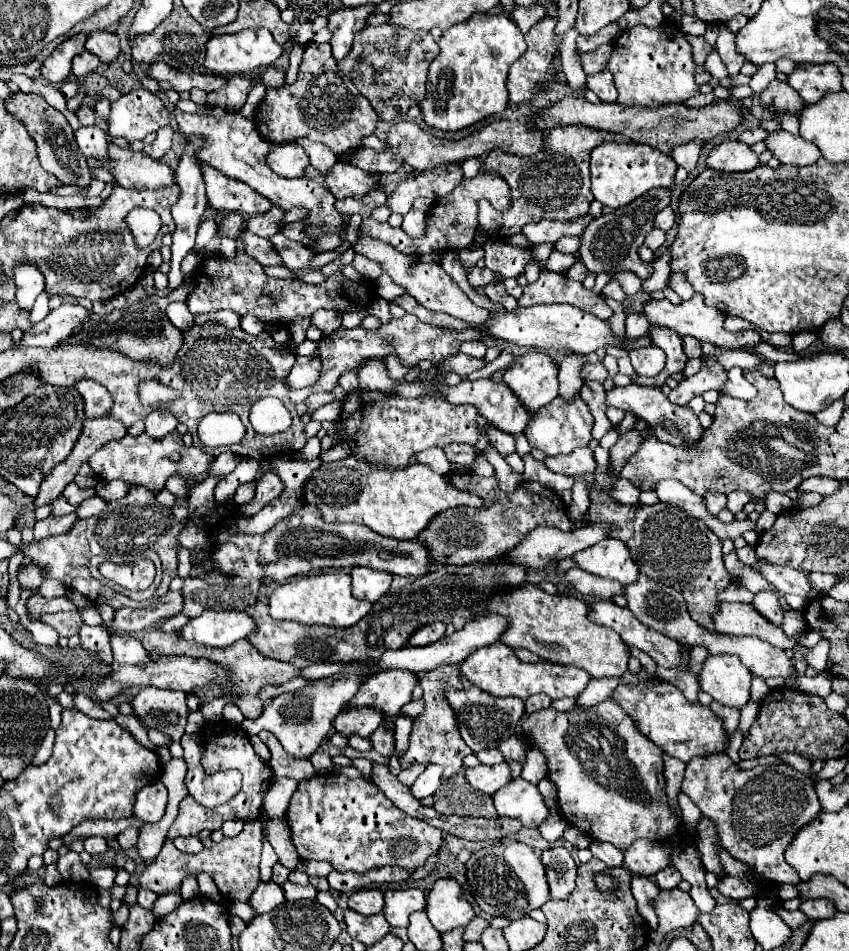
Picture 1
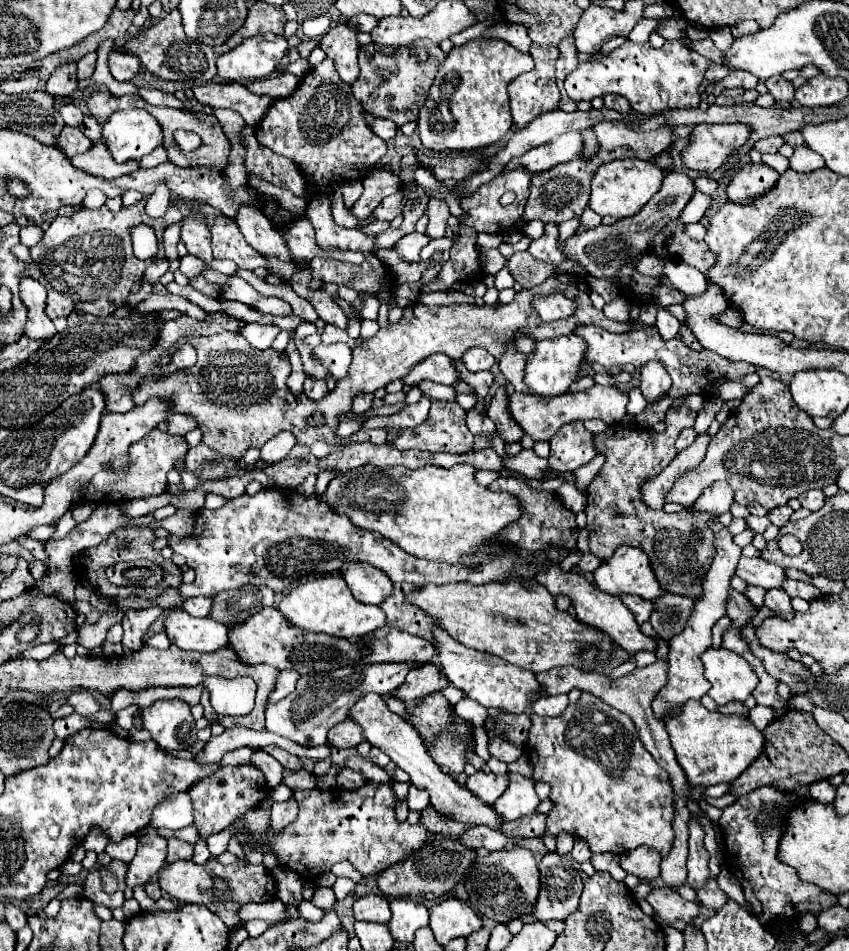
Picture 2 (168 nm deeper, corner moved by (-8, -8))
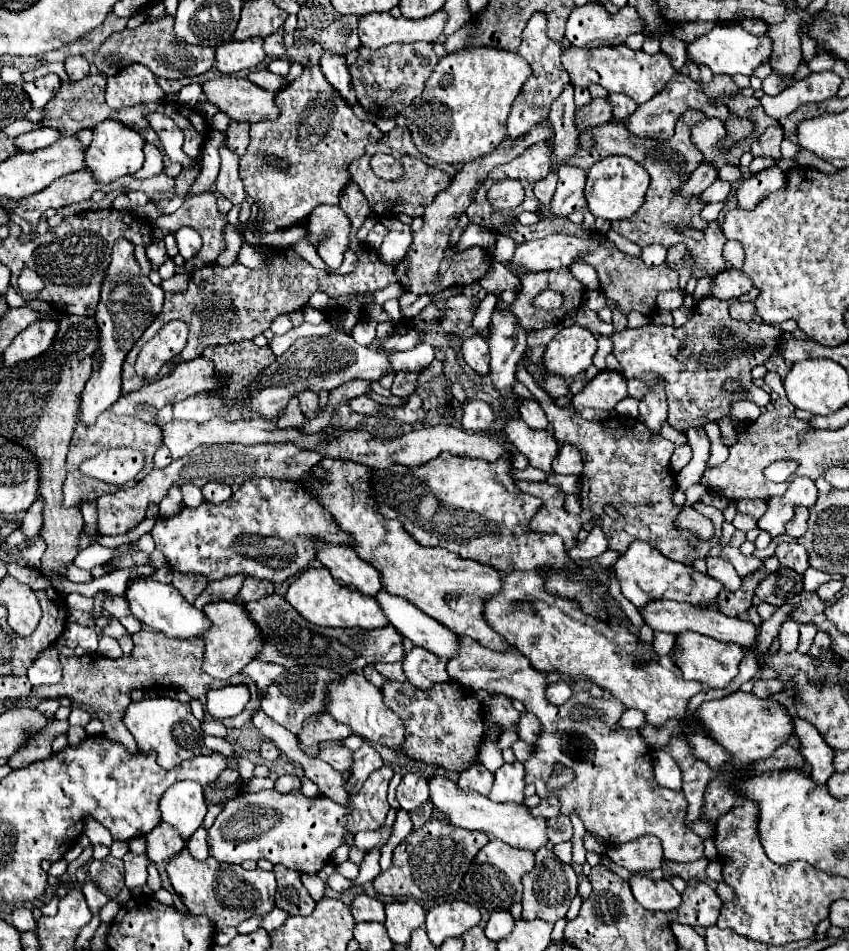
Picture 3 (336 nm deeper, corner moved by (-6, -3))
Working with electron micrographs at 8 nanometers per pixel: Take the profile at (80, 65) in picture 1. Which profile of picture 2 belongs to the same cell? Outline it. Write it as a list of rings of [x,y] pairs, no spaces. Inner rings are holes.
[[[86,54],[82,60],[76,62],[76,78],[78,80],[86,80],[92,76],[94,72],[94,66],[96,66],[96,54]]]

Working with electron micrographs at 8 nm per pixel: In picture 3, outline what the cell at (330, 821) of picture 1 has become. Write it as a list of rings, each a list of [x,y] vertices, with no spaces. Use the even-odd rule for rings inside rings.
[[[382,765],[366,779],[358,795],[348,797],[346,807],[334,803],[326,795],[310,799],[302,791],[290,791],[286,795],[274,789],[258,793],[240,793],[236,799],[224,805],[224,809],[208,831],[210,855],[224,863],[268,859],[270,863],[282,863],[288,869],[314,875],[330,861],[332,851],[344,845],[346,831],[356,835],[358,831],[376,831],[380,825],[384,825],[384,819],[390,809],[386,793],[392,775],[392,767]]]

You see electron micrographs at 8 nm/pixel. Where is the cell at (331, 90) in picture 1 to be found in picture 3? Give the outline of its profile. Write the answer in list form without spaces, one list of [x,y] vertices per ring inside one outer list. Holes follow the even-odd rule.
[[[306,67],[304,73],[288,83],[276,95],[280,107],[278,119],[266,119],[250,125],[250,145],[240,159],[240,177],[250,203],[260,203],[262,217],[254,223],[252,233],[260,237],[306,221],[310,211],[322,203],[338,205],[342,187],[350,181],[348,165],[362,157],[366,145],[378,143],[384,133],[374,125],[360,121],[352,107],[326,83],[320,67]],[[272,153],[290,165],[288,171],[262,165],[258,155]]]

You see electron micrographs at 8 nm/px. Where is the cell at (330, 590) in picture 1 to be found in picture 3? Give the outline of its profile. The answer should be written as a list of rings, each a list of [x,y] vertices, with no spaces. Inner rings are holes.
[[[312,567],[294,579],[286,591],[286,601],[310,623],[322,627],[360,627],[360,629],[378,629],[386,625],[386,615],[378,607],[374,597],[362,595],[358,589],[350,589],[338,583],[326,567]]]

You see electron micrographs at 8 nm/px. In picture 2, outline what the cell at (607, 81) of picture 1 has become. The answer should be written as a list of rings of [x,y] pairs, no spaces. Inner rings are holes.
[[[616,94],[604,96],[604,106],[608,106],[610,110],[616,110],[616,112],[632,112],[628,100],[622,96],[616,96]]]

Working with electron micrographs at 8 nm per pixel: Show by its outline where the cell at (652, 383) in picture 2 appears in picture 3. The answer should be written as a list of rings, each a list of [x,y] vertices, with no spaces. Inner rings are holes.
[[[654,383],[654,387],[648,387],[648,393],[640,401],[640,415],[638,419],[648,425],[654,433],[660,431],[662,423],[666,421],[668,405],[666,405],[666,393],[662,391],[662,383]]]

